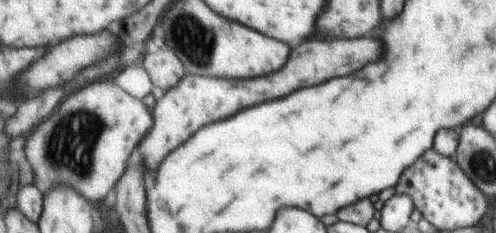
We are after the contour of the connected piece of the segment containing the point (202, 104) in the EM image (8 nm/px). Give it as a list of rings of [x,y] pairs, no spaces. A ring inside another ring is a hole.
[[[364,37],[364,39],[308,39],[300,47],[296,47],[290,55],[290,63],[274,75],[258,77],[258,79],[225,79],[210,77],[204,75],[194,75],[190,72],[176,85],[175,88],[167,91],[162,97],[159,97],[155,103],[153,117],[155,120],[154,128],[149,132],[147,137],[141,142],[140,151],[144,165],[148,173],[156,175],[164,159],[176,151],[180,145],[184,145],[200,127],[208,123],[216,123],[228,117],[234,117],[238,111],[260,105],[264,101],[280,99],[286,97],[298,89],[304,87],[314,87],[320,85],[328,79],[352,73],[354,69],[360,69],[362,65],[376,61],[380,53],[380,43],[376,37]],[[342,51],[346,63],[350,63],[350,71],[342,71]]]

